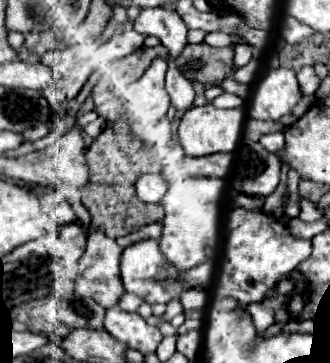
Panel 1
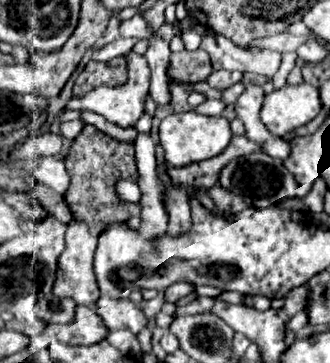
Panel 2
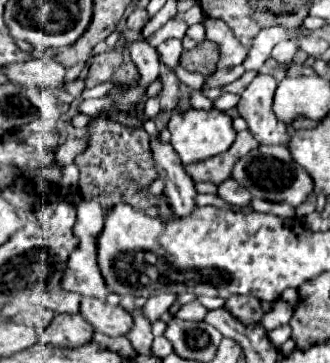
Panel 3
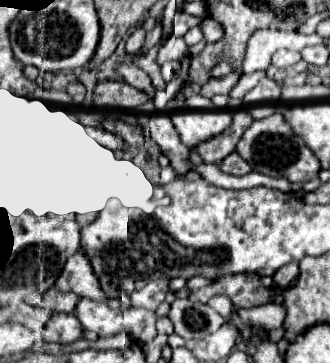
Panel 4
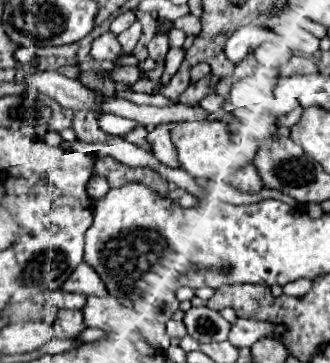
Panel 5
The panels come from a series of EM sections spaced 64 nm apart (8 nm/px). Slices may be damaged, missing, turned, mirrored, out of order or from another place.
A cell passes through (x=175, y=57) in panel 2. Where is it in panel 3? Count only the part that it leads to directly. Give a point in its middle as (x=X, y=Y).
(x=203, y=60)

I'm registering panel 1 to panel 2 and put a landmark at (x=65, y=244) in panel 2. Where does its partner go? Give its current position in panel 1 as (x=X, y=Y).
(x=88, y=244)

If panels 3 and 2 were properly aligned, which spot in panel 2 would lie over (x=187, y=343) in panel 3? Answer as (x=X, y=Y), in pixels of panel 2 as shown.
(x=196, y=336)

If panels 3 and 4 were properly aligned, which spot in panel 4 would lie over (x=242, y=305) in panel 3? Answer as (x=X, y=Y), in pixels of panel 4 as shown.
(x=243, y=286)

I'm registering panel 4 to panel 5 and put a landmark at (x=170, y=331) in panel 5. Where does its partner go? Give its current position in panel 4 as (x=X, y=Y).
(x=158, y=321)

